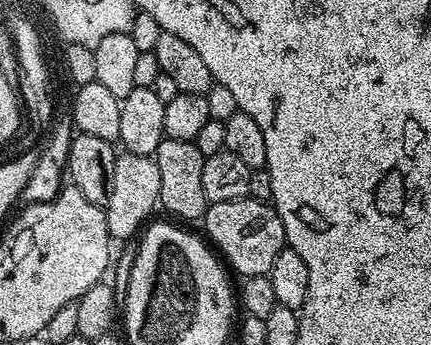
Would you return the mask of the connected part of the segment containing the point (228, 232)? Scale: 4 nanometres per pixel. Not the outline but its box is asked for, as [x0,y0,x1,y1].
[204,197,287,277]

